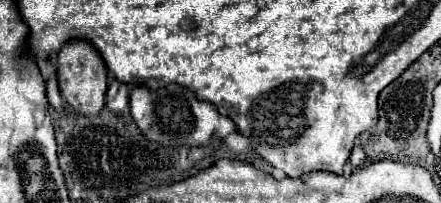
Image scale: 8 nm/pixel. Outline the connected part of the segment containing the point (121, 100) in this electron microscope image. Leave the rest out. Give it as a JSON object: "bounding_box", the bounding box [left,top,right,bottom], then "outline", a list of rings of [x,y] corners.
{"bounding_box":[107,78,129,112],"outline":[[[113,78],[107,90],[107,106],[115,112],[125,112],[129,108],[129,86]]]}

